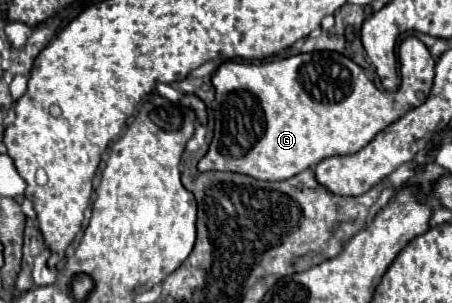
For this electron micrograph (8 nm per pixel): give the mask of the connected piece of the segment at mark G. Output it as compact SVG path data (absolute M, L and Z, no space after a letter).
M407 37L399 45L398 60L401 83L396 91L378 89L357 63L335 51L315 51L261 63L224 62L211 79L219 115L215 117L215 135L209 151L197 165L199 171L235 171L261 181L285 181L315 167L325 157L357 153L379 131L405 115L411 107L421 105L429 96L435 75L435 61L429 49L417 37Z

